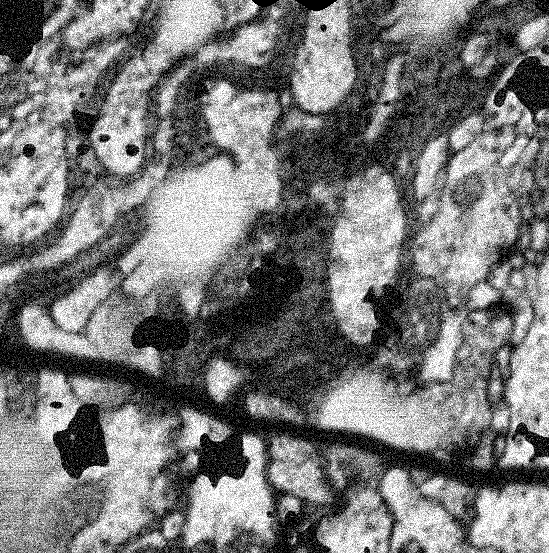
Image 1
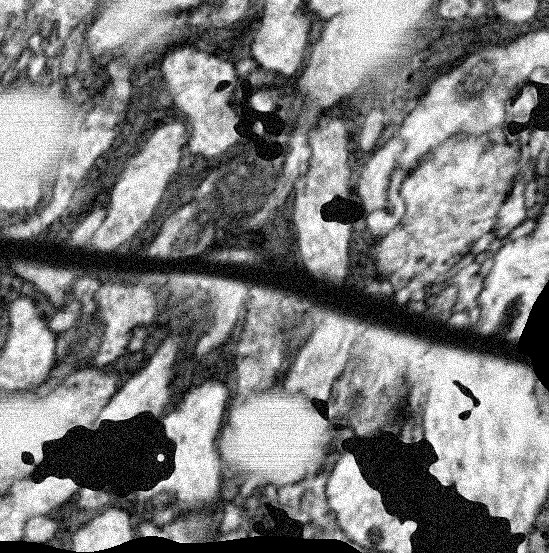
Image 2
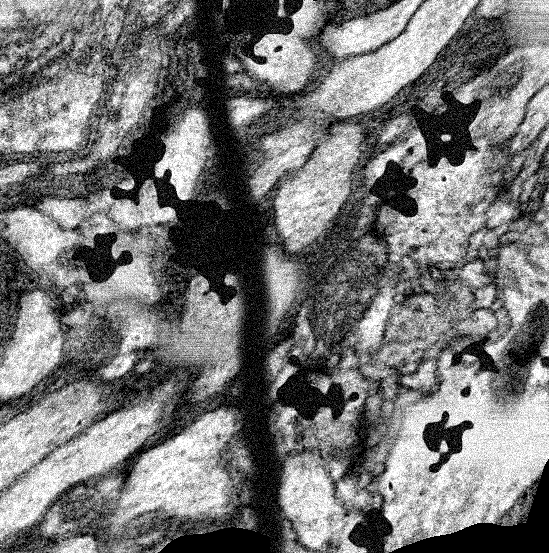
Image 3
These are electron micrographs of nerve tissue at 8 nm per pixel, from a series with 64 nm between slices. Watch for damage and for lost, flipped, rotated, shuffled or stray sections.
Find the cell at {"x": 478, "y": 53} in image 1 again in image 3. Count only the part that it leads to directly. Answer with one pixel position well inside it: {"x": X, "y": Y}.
{"x": 493, "y": 5}

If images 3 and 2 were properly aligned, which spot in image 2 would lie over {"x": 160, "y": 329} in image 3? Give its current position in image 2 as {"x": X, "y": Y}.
{"x": 145, "y": 303}

